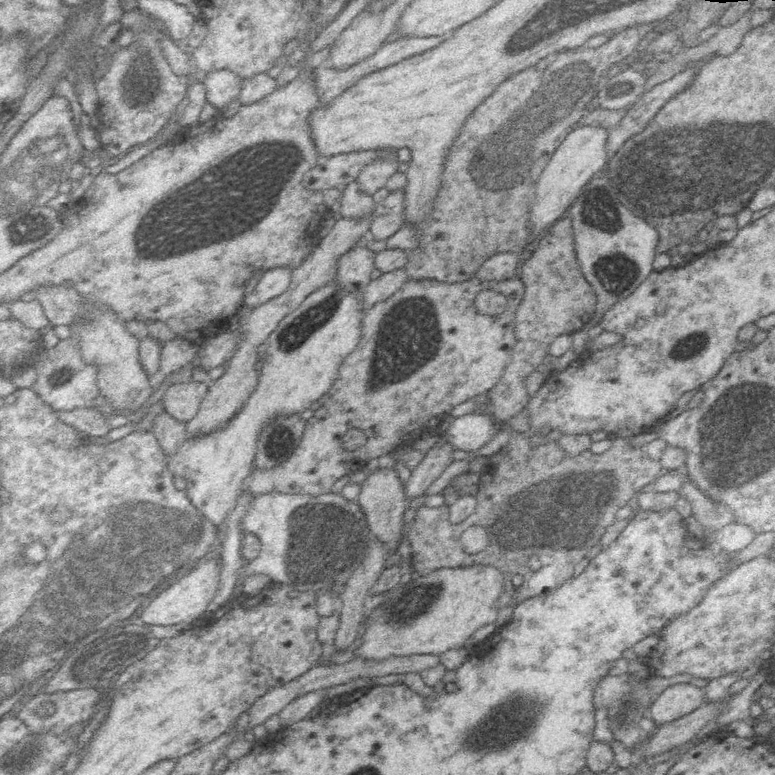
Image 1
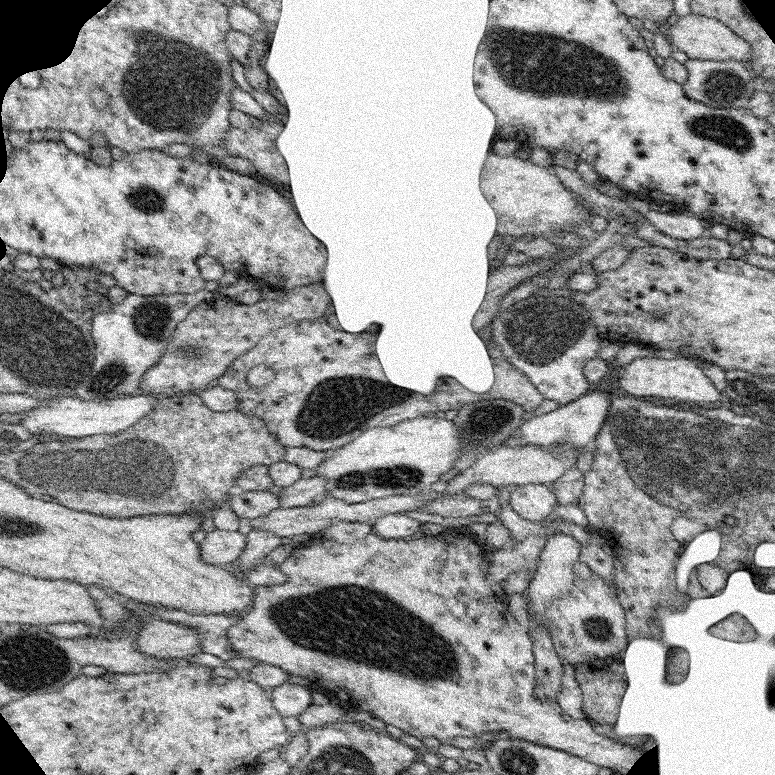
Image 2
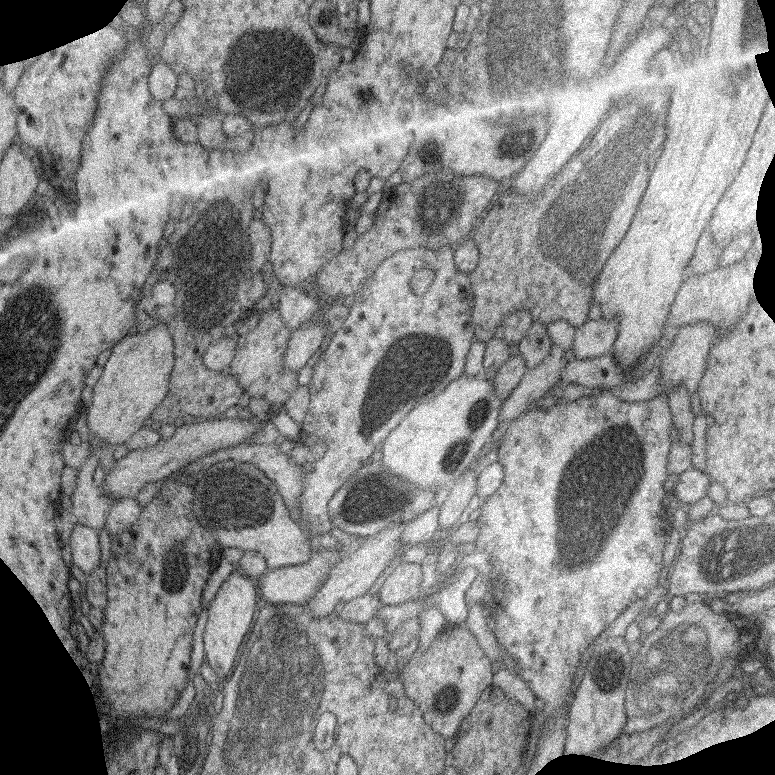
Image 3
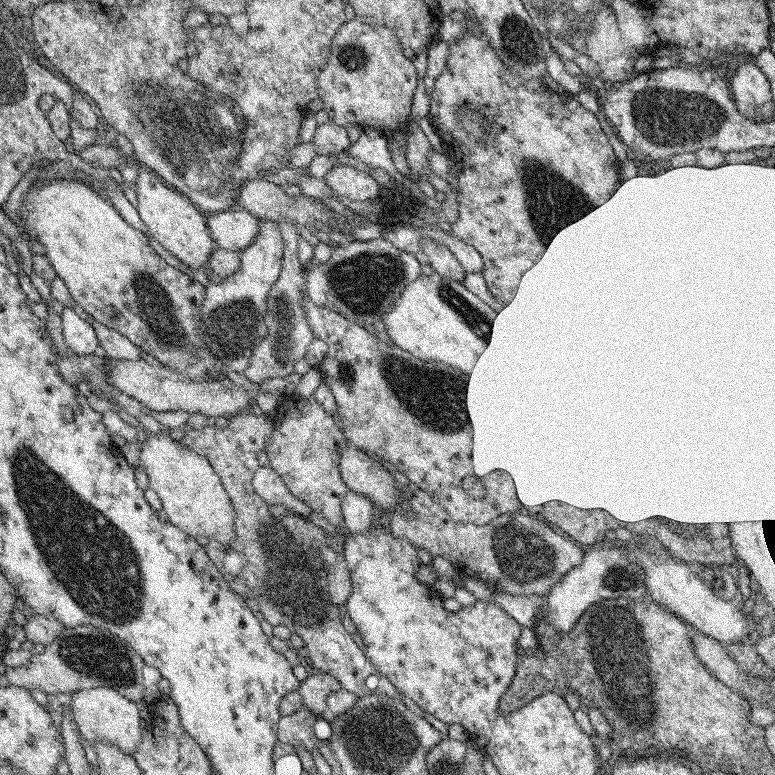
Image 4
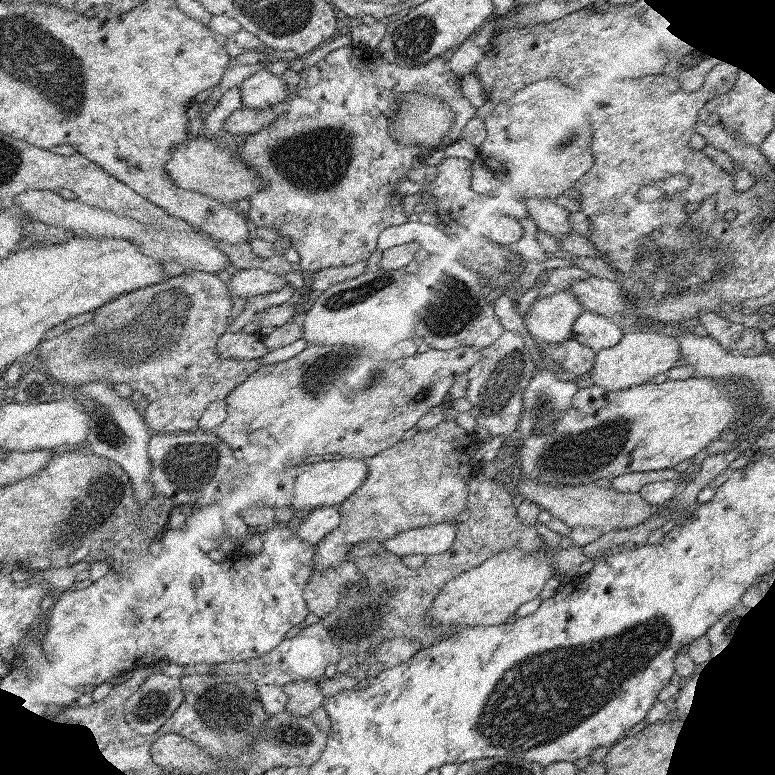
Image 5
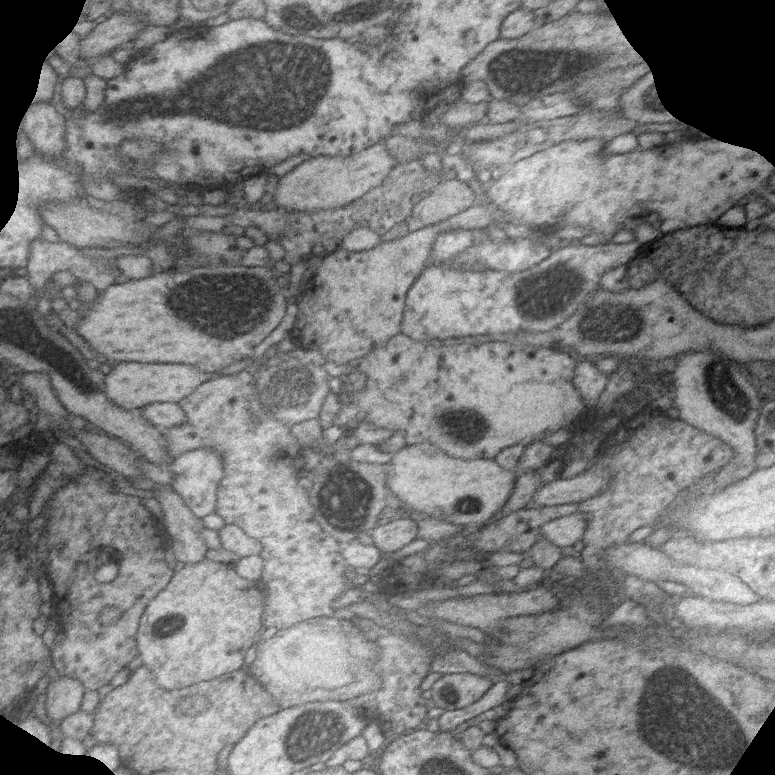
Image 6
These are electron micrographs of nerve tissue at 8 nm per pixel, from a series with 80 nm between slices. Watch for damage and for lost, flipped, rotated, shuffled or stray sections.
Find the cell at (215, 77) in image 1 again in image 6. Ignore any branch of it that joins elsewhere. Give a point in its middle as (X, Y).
(452, 691)

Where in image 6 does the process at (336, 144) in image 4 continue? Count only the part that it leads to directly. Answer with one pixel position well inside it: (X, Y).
(183, 525)

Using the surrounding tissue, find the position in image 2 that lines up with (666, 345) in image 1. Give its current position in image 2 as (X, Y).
(170, 219)

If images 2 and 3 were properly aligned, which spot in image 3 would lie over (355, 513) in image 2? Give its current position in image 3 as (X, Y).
(498, 438)

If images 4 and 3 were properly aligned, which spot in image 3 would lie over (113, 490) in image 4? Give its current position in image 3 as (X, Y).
(60, 398)

